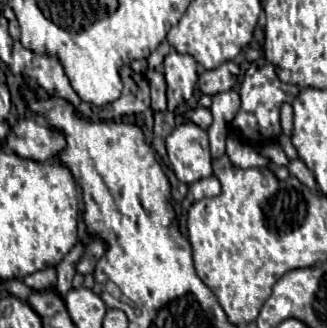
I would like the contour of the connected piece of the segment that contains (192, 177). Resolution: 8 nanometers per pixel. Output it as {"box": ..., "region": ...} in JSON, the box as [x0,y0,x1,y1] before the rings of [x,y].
{"box":[166,122,212,186],"region":[[[186,122],[174,128],[174,132],[166,138],[166,150],[170,166],[180,182],[190,186],[212,176],[208,134],[196,124]]]}

